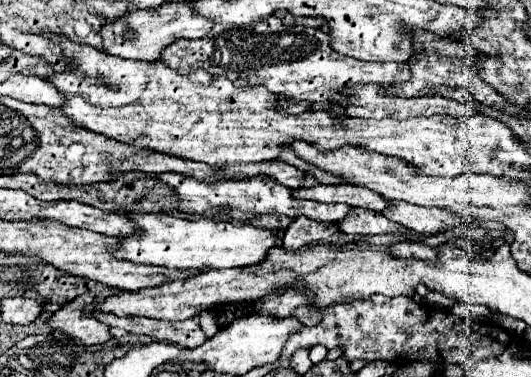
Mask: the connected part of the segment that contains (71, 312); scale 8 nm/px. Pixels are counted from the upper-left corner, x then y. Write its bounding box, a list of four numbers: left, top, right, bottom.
[49,292,113,346]

